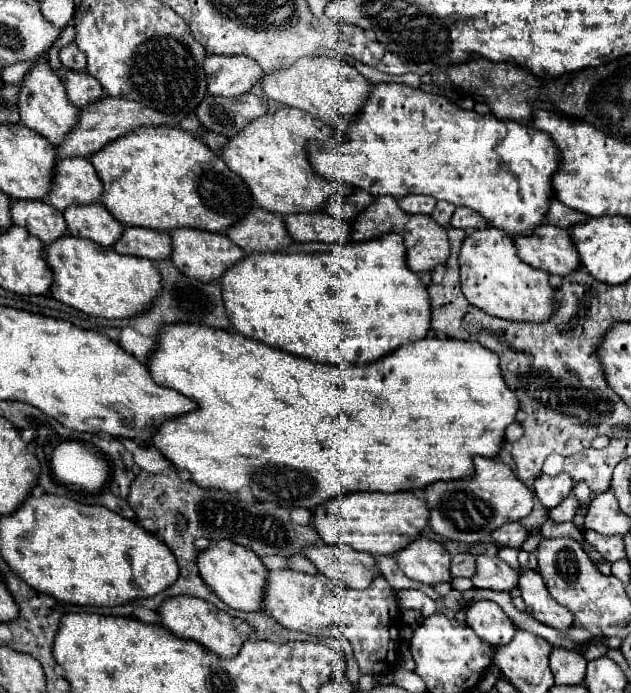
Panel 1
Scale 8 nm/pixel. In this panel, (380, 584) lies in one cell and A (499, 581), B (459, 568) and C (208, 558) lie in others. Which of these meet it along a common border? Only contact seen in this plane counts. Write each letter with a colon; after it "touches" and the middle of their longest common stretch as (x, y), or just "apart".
A: apart
B: apart
C: touches (265, 590)

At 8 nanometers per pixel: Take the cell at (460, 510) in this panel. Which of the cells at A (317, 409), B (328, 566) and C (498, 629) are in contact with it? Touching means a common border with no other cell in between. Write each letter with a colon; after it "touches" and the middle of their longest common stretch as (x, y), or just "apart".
A: touches (465, 477)
B: apart
C: apart

